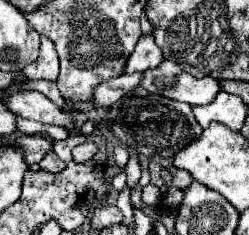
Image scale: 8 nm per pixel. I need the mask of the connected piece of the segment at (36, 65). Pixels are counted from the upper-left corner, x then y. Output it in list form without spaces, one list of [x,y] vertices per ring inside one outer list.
[[[42,37],[42,47],[40,47],[40,57],[38,61],[26,65],[22,73],[28,79],[46,79],[46,81],[56,81],[58,79],[58,53],[54,49],[54,43],[48,37]]]

